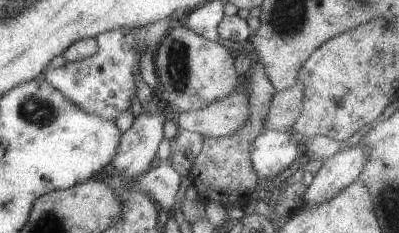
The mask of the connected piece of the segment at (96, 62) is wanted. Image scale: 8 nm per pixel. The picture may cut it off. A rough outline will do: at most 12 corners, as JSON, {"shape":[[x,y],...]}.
{"shape":[[124,27],[95,54],[41,77],[73,105],[113,121],[130,107],[144,50]]}

